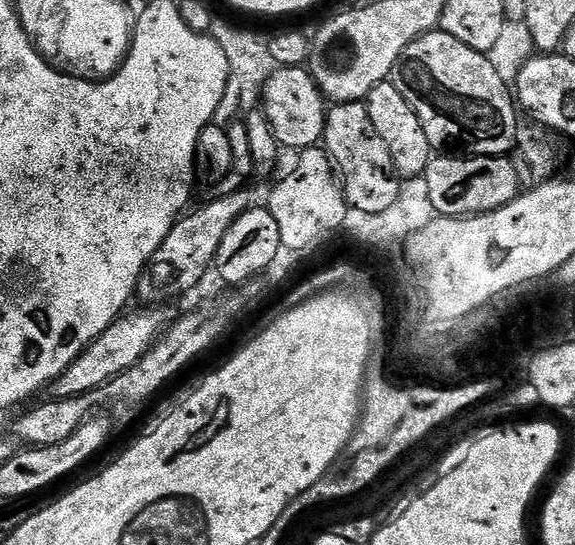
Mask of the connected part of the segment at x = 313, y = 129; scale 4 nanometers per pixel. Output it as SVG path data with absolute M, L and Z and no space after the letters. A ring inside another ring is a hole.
M304 66L277 67L265 83L265 103L270 123L282 148L316 148L325 138L327 100Z

